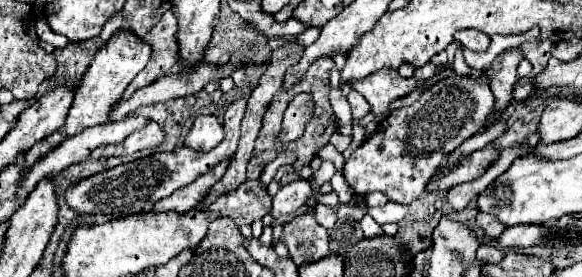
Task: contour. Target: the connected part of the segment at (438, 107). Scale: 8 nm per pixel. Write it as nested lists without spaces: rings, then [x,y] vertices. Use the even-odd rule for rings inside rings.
[[[485,74],[451,76],[435,82],[411,106],[393,110],[383,122],[379,122],[375,134],[351,154],[343,168],[347,184],[359,196],[379,190],[393,198],[393,202],[411,204],[423,194],[441,160],[485,128],[493,106],[495,98],[487,86]]]

